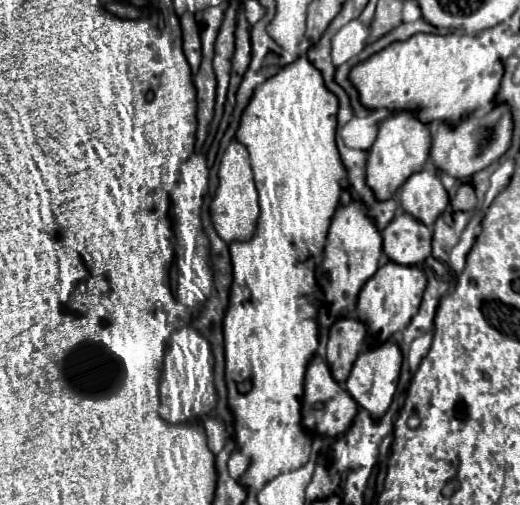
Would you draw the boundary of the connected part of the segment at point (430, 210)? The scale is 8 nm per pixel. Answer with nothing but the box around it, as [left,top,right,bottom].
[400,167,450,225]

